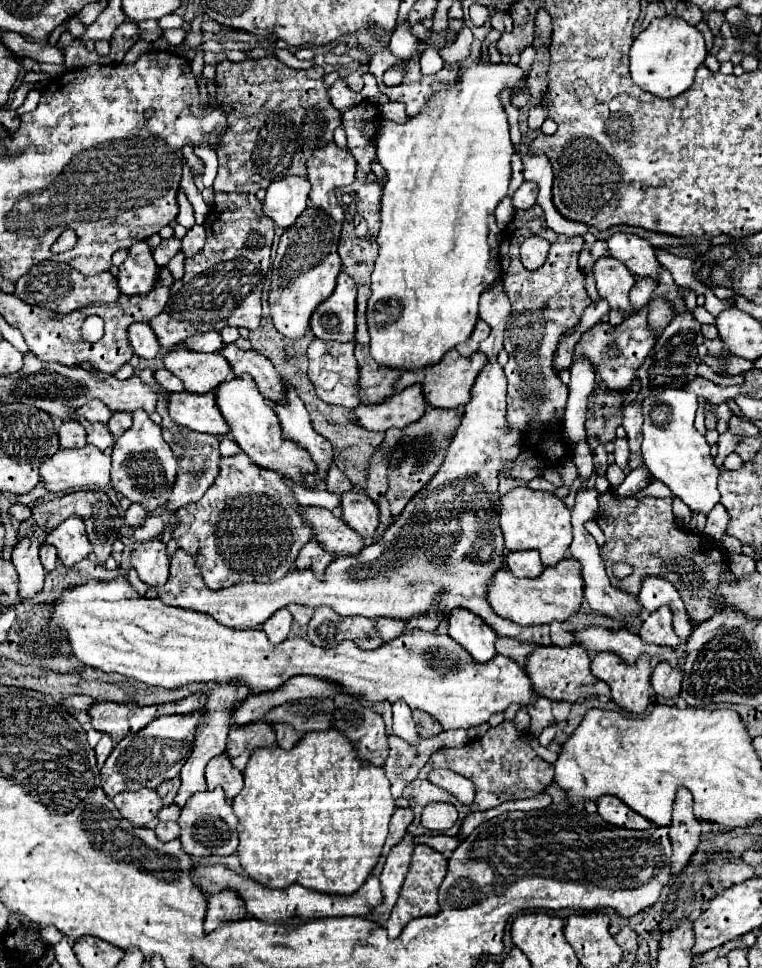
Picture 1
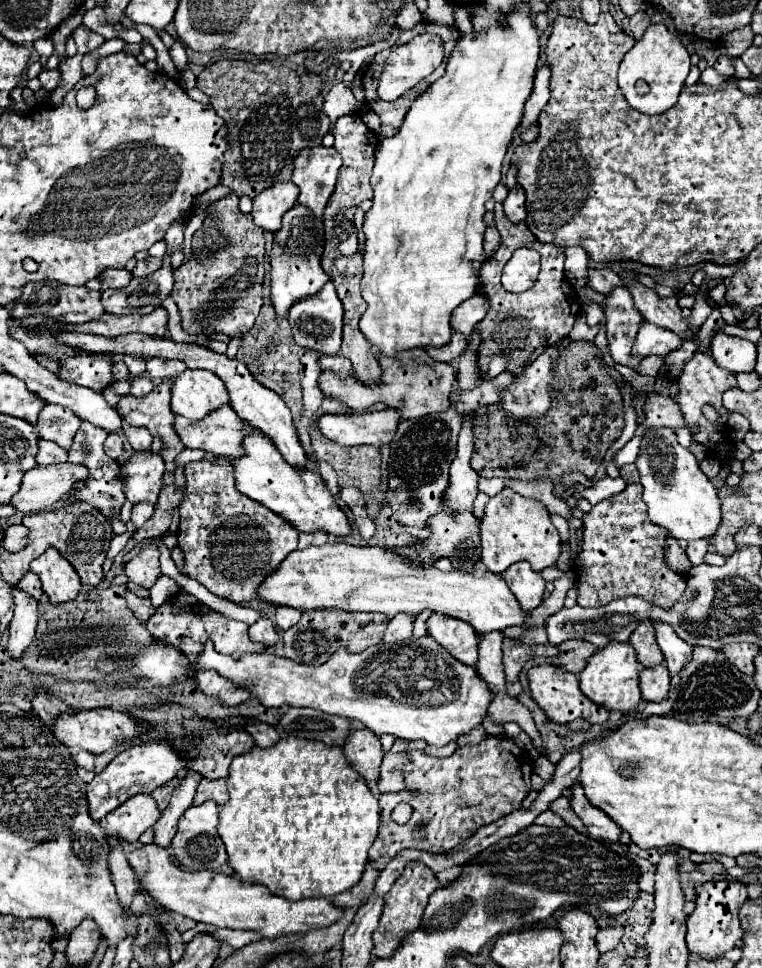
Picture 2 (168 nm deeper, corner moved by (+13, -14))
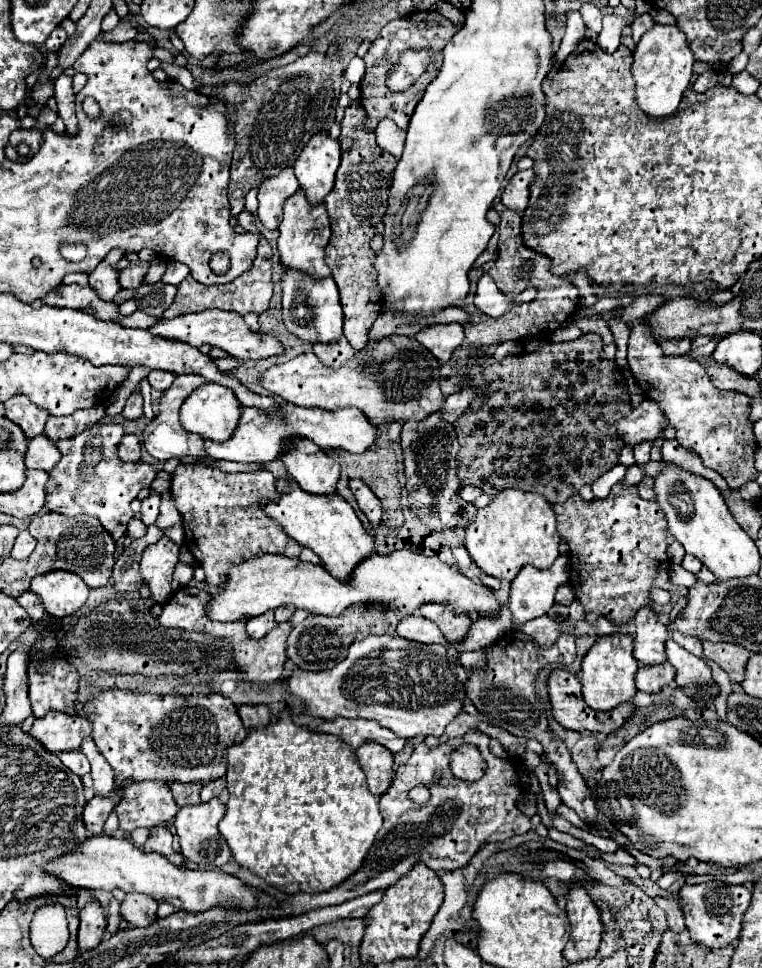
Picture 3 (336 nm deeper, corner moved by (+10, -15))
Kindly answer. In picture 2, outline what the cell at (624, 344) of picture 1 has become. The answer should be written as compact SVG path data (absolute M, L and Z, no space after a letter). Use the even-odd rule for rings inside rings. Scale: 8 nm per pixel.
M641 321L641 327L637 331L631 355L639 357L639 359L645 359L649 355L665 357L667 353L675 351L679 345L681 345L681 339L673 331Z

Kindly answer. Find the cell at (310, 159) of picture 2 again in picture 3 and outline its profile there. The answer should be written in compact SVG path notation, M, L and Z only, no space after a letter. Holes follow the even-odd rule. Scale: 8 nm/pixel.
M318 132L300 152L294 170L308 200L318 204L334 188L334 176L340 164L340 142L328 132Z

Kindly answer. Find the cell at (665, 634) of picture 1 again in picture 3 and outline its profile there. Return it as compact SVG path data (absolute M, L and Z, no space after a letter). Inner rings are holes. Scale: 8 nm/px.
M640 608L634 616L634 658L644 666L662 664L666 660L666 640L664 620L652 608Z

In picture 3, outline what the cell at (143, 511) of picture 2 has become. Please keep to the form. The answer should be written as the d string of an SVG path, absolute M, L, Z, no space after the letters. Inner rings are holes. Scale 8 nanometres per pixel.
M152 492L148 498L144 498L140 512L142 512L142 522L146 526L154 524L156 518L158 518L158 512L160 512L160 494Z

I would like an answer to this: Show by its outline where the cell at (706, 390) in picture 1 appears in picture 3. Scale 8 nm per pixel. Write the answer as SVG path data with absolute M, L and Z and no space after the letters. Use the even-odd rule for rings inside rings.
M644 400L628 416L616 422L616 434L624 444L636 446L644 440L656 440L662 434L664 422L664 414L656 408L656 402Z

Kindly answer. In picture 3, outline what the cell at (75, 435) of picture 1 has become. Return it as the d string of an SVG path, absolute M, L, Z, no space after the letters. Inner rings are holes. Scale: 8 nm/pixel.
M36 436L28 440L28 448L24 454L26 468L50 472L58 460L60 460L60 452L52 440L48 440L46 436Z

